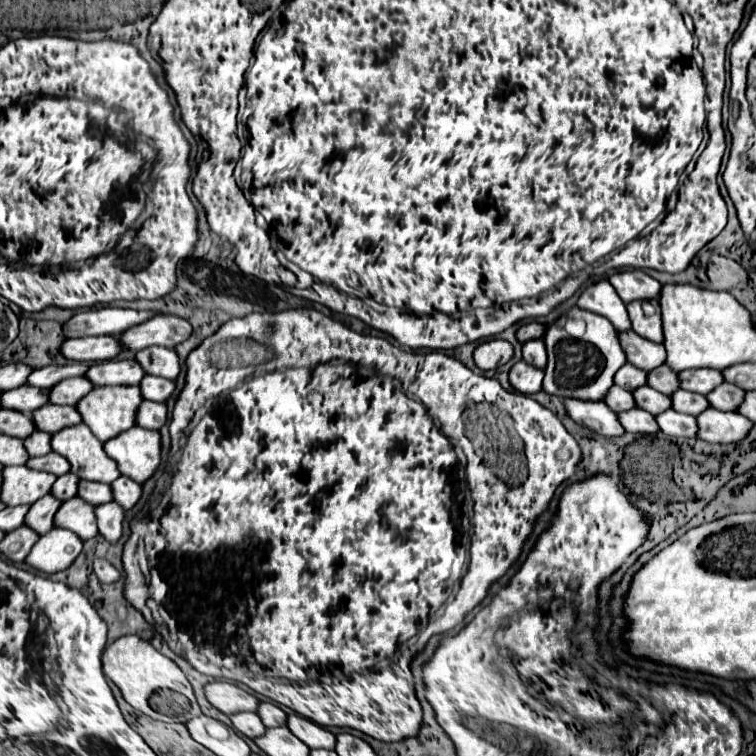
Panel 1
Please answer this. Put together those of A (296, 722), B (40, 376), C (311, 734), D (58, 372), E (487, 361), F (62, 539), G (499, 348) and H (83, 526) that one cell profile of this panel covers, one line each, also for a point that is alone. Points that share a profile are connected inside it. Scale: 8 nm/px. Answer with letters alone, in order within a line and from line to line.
A C
B D
E G
F
H

